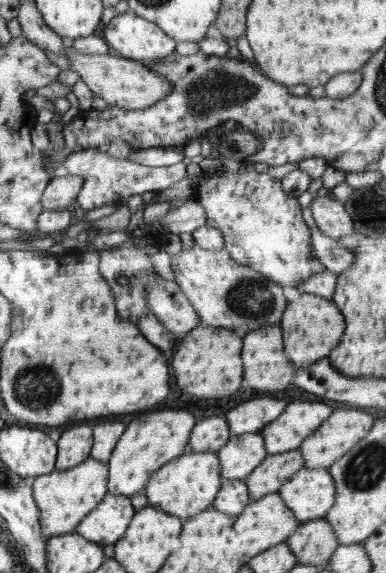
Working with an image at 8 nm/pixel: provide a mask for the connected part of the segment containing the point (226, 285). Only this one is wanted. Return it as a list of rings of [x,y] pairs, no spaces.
[[[195,242],[189,250],[182,250],[170,257],[176,283],[185,293],[202,324],[215,329],[232,330],[241,338],[249,331],[264,326],[280,326],[282,314],[289,302],[283,293],[283,287],[254,268],[233,260],[227,249],[214,251]]]

